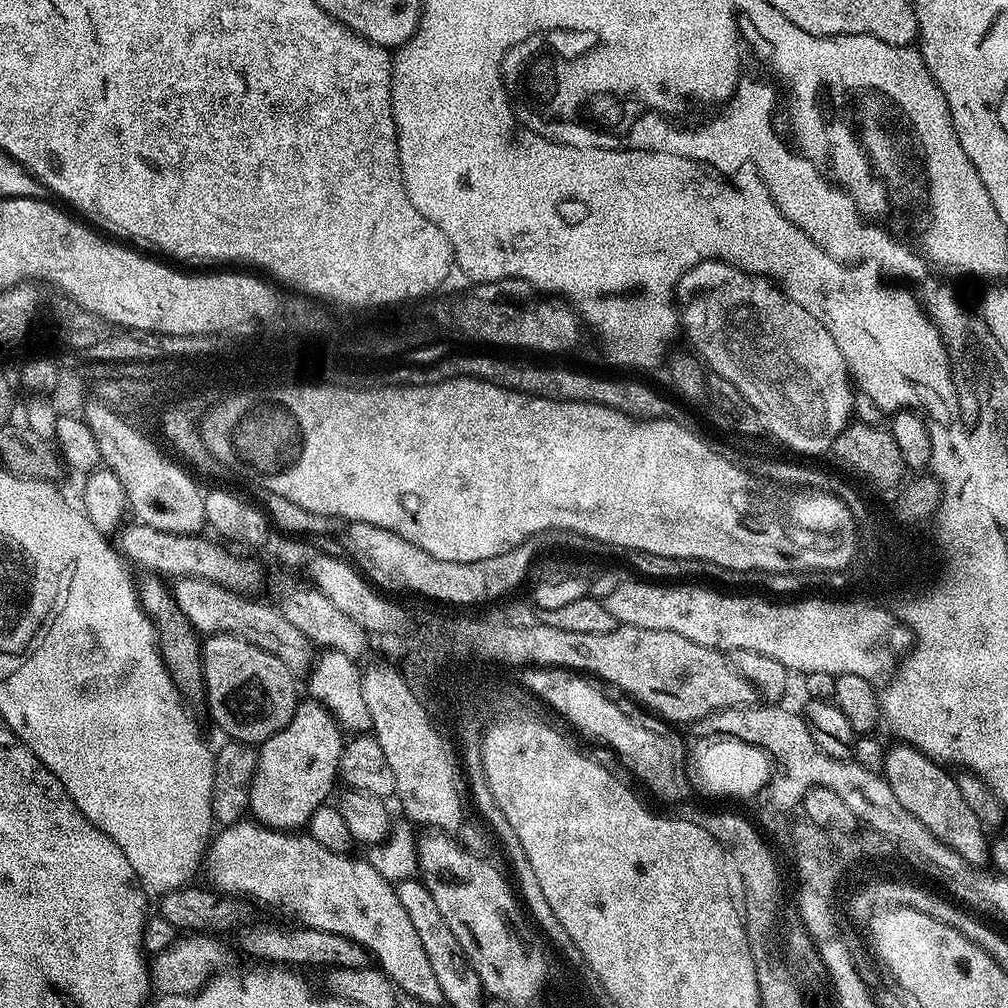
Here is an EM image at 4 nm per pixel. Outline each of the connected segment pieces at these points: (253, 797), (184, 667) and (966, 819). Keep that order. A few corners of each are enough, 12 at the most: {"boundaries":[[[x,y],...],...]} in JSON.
{"boundaries":[[[301,699],[259,745],[251,819],[303,829],[338,784],[332,713]],[[163,579],[138,595],[185,697],[205,691],[202,640]],[[908,744],[882,774],[965,865],[988,864],[986,828],[957,777]]]}

